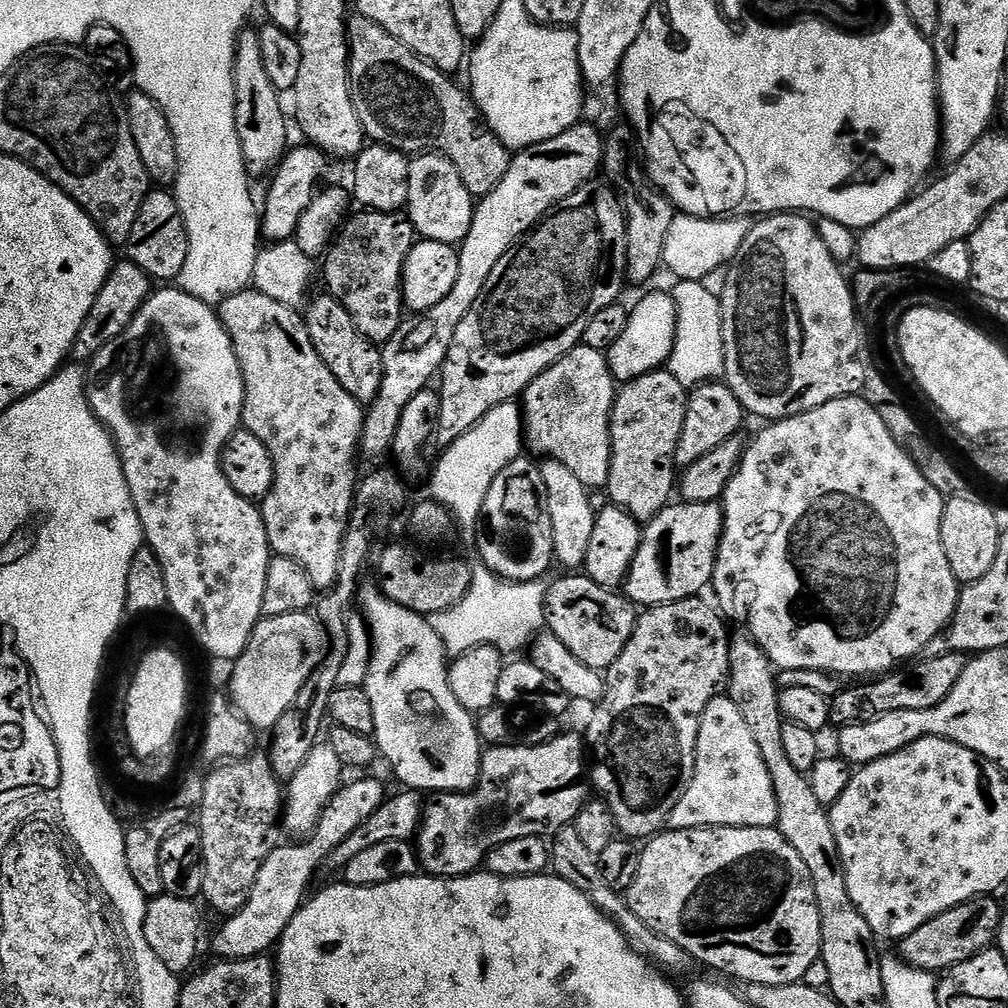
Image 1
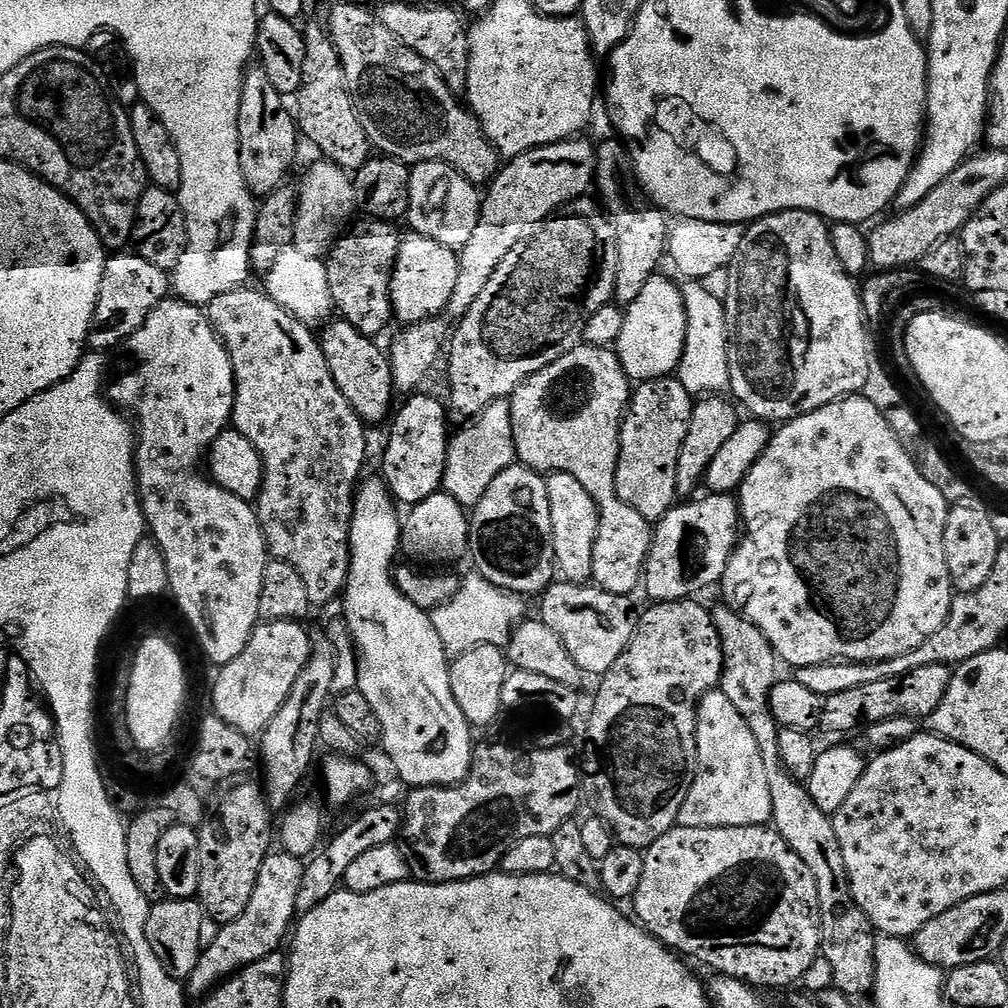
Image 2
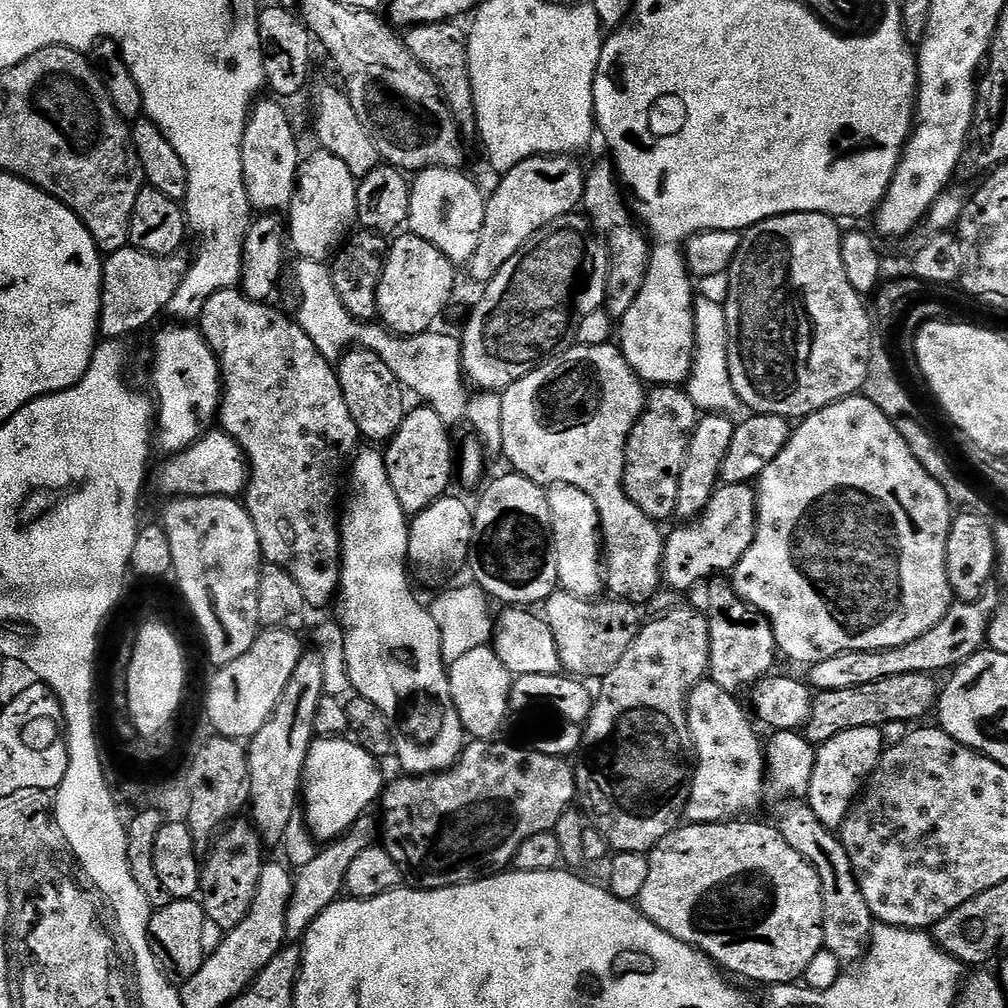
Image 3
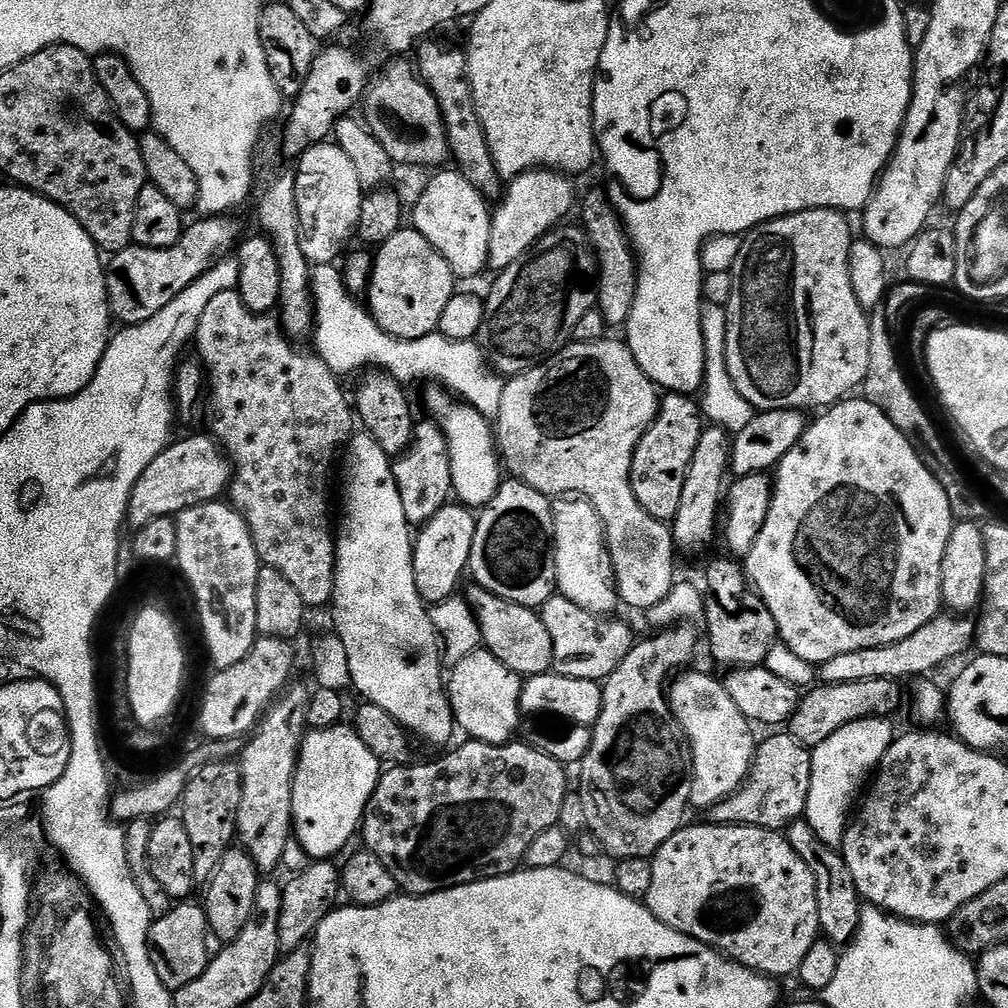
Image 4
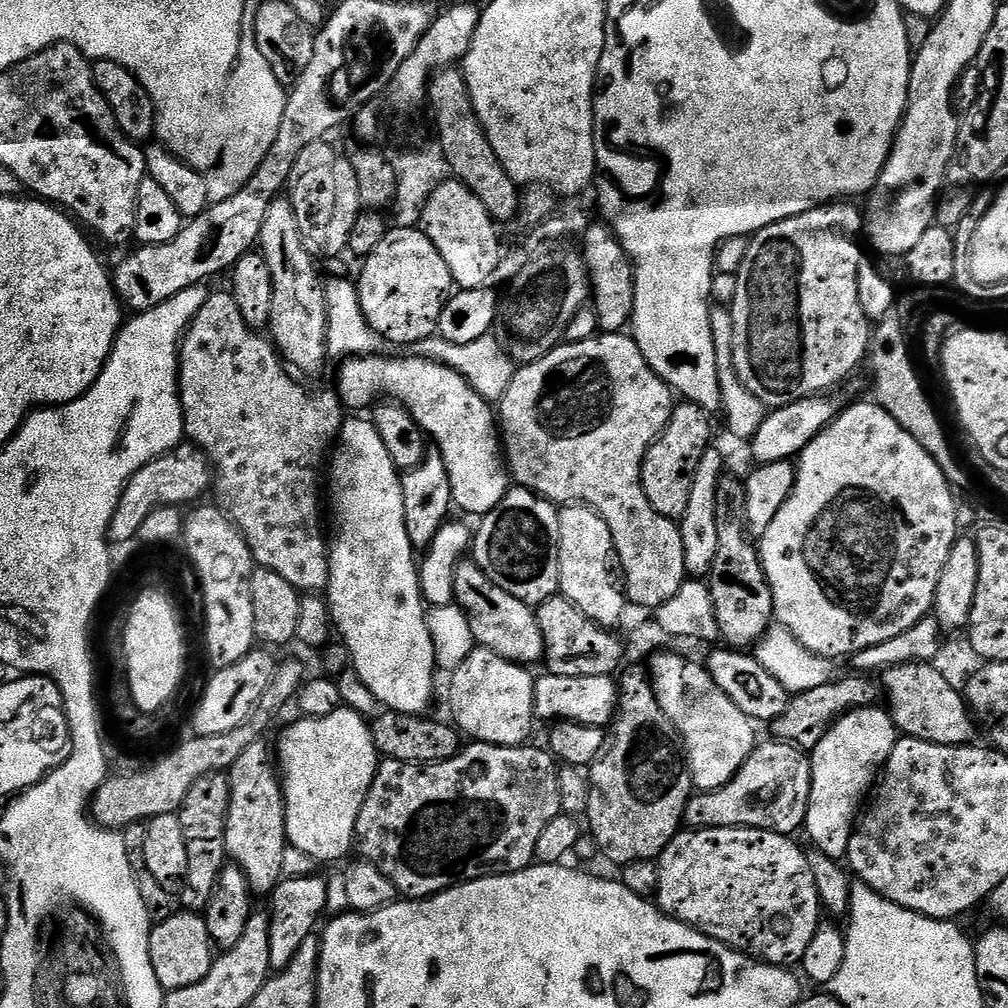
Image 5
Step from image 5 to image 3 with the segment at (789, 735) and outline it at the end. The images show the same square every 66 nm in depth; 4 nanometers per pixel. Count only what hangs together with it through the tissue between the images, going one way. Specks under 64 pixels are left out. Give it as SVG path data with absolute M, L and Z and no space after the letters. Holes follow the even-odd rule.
M923 672L922 674L894 674L894 678L882 678L878 682L870 682L870 686L854 686L846 690L826 690L816 692L812 698L812 713L806 725L806 735L811 744L826 743L834 734L842 734L846 730L854 730L862 726L880 728L884 724L904 724L907 720L920 720L924 715L931 713L938 703L941 685L936 684L935 675Z

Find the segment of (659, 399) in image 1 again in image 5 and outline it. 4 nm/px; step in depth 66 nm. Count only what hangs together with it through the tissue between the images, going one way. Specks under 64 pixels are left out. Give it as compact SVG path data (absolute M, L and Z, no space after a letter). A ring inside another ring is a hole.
M680 402L673 407L670 422L664 432L646 450L646 458L642 462L640 485L654 510L666 518L679 521L686 514L686 506L690 503L690 486L694 482L694 470L698 470L698 462L702 462L702 454L713 443L712 424L709 413L696 404Z

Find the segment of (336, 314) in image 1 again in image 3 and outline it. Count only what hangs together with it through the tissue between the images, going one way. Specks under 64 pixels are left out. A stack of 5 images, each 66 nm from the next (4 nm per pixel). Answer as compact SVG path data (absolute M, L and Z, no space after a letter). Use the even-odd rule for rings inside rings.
M353 346L344 352L335 365L335 370L338 382L342 386L342 398L346 398L350 418L354 418L361 437L376 446L387 445L392 436L398 434L398 426L402 426L406 411L406 391L394 376L394 372L377 354Z

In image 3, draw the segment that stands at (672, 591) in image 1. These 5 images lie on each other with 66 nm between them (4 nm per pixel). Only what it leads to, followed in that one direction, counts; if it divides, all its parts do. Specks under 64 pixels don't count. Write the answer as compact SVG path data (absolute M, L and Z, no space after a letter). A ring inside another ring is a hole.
M721 483L710 498L706 510L694 520L681 523L664 542L662 580L671 591L683 594L696 583L728 574L750 550L756 537L756 490L751 483Z

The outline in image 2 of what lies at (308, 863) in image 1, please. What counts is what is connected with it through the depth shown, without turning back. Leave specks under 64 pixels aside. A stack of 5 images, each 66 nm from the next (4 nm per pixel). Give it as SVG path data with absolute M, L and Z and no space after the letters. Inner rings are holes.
M283 850L273 851L262 862L262 870L258 870L258 882L254 886L254 895L242 918L223 925L216 937L207 941L206 947L198 958L198 966L194 966L194 974L186 981L186 992L189 997L203 998L228 977L241 972L246 966L258 962L258 958L266 958L266 954L281 951L280 943L287 941L290 929L297 919L296 903L298 902L298 886L302 886L302 874L305 861L299 856L291 856Z

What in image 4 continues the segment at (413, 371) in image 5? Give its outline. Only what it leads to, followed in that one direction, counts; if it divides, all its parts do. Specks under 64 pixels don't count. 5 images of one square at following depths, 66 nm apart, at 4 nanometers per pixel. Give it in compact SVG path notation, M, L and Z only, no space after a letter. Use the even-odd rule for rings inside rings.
M440 386L424 396L424 404L429 408L431 419L439 424L448 443L452 491L461 505L472 510L483 509L496 496L502 483L502 461L498 455L493 425L489 417L471 405L461 402L451 391Z

